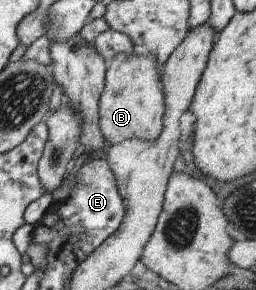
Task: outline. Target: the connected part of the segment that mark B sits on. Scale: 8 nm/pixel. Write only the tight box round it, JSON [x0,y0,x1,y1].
[97,55,164,146]

